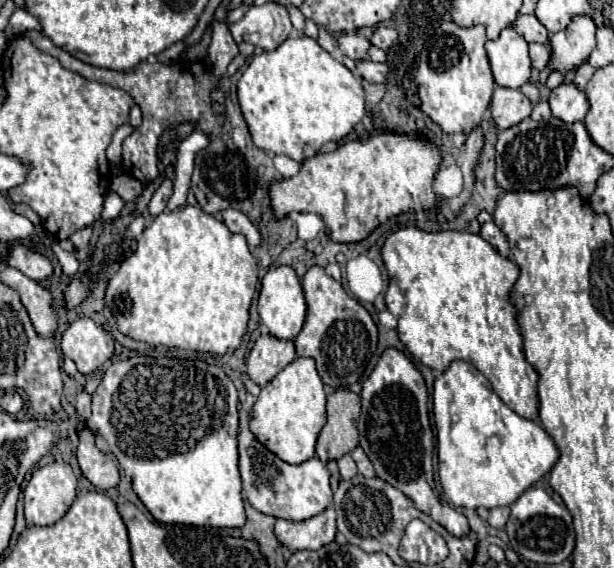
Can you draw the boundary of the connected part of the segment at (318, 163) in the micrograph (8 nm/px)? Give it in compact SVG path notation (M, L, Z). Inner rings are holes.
M373 131L367 139L357 139L341 145L335 151L325 155L315 155L307 159L301 171L291 177L271 185L271 203L275 207L275 215L287 215L291 211L311 211L323 217L329 235L339 243L353 243L365 239L379 223L387 221L393 215L411 209L431 209L437 205L437 197L433 195L431 183L439 169L441 155L437 147L431 143L423 143L411 135L395 135L389 131Z

